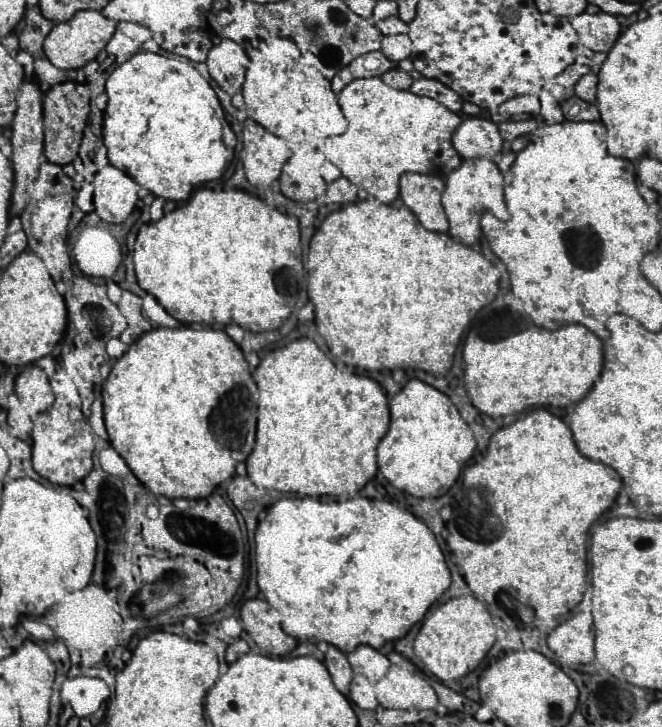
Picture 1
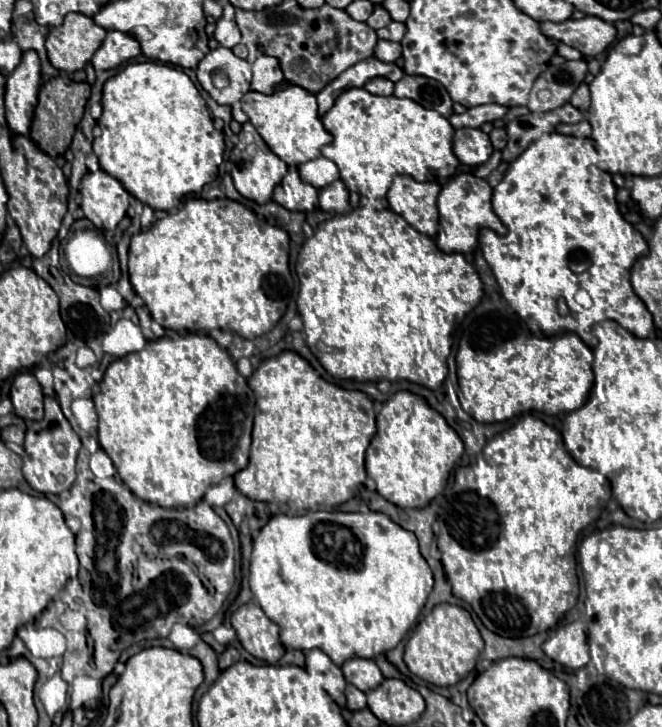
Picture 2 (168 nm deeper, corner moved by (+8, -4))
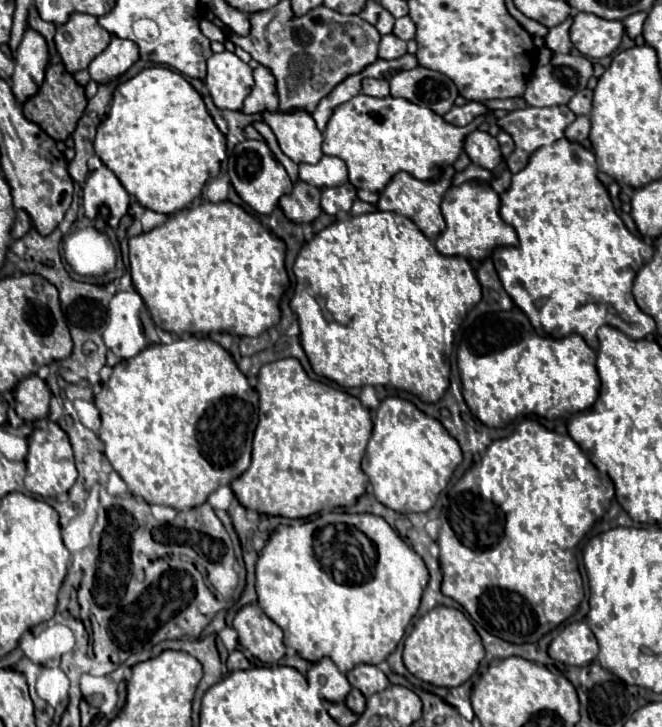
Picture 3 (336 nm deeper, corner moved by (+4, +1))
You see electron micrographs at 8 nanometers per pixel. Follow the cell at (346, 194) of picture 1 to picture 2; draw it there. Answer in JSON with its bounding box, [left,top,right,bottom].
[319,181,349,213]

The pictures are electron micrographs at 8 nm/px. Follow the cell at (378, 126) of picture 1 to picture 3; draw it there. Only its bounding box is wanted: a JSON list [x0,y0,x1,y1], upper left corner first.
[323,94,492,192]

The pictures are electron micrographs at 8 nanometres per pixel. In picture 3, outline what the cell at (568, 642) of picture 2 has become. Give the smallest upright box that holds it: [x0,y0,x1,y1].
[549,622,599,666]

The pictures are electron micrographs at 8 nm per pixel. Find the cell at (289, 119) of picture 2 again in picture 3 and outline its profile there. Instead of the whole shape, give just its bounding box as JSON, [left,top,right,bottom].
[263,110,323,164]

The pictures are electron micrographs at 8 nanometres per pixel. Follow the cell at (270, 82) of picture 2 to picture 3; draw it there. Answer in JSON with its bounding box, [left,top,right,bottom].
[243,66,279,114]

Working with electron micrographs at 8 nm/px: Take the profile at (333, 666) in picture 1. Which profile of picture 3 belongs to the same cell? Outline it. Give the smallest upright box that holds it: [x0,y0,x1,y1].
[307,658,351,702]

